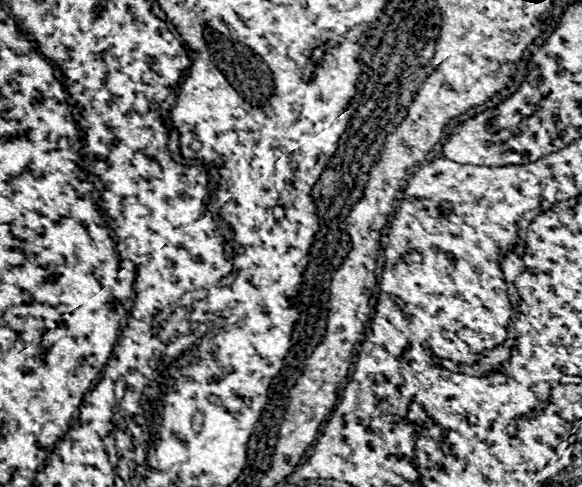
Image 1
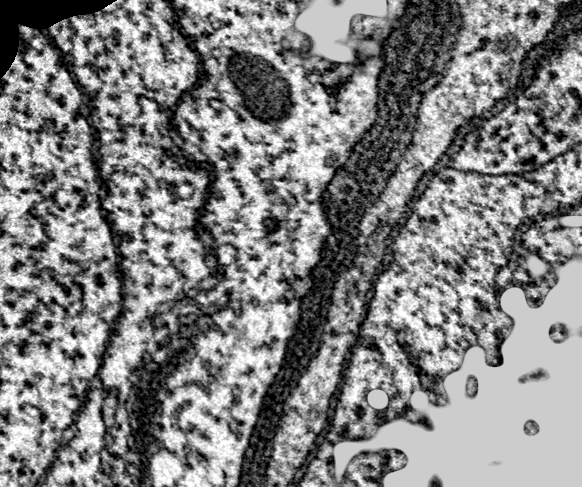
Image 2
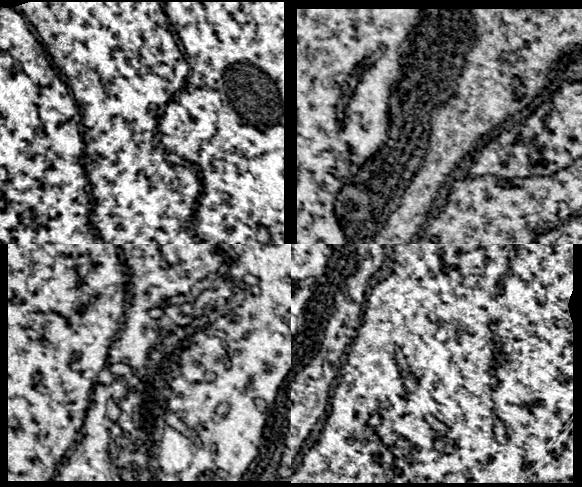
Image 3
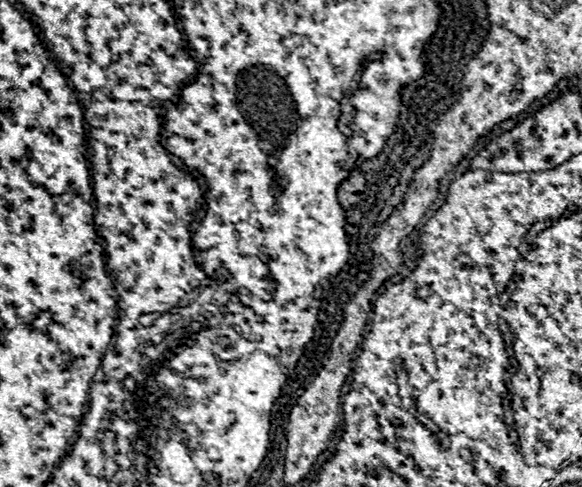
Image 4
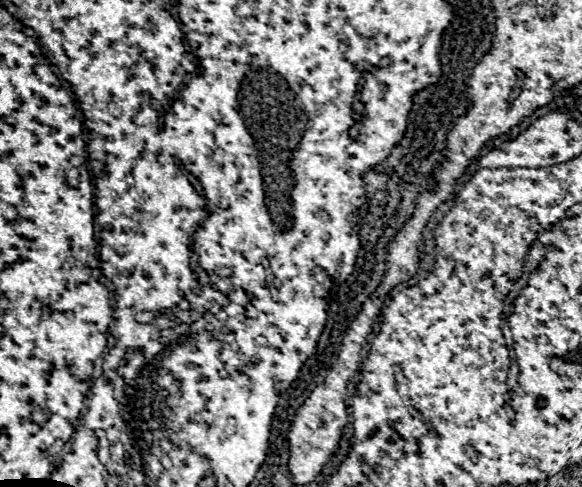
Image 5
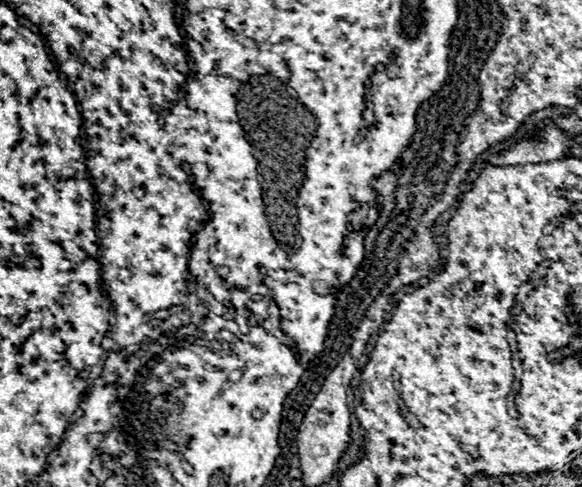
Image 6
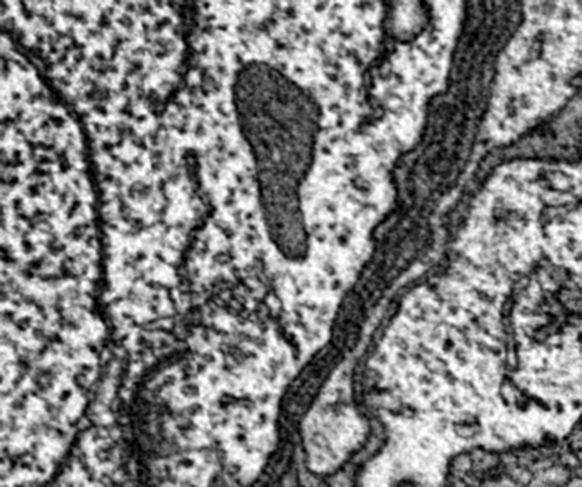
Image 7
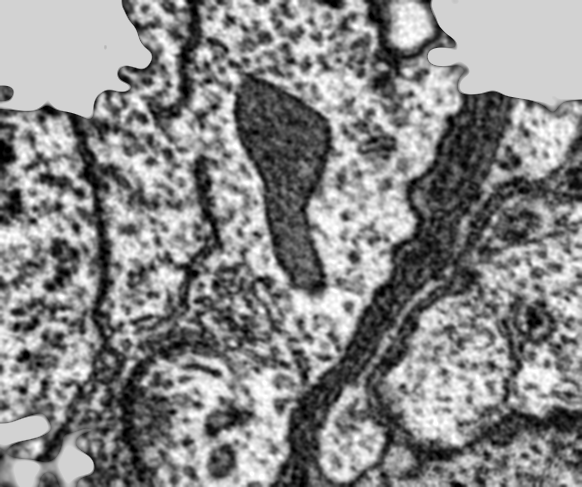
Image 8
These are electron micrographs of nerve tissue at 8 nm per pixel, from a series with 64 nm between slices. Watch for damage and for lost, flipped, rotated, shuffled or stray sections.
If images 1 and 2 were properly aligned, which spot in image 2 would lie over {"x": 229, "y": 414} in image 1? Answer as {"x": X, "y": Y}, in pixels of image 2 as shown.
{"x": 219, "y": 429}

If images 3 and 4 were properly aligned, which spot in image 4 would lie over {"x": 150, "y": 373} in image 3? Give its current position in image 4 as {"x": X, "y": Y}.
{"x": 146, "y": 379}

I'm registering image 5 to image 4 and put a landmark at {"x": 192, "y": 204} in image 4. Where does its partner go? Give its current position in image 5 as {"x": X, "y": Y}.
{"x": 193, "y": 205}

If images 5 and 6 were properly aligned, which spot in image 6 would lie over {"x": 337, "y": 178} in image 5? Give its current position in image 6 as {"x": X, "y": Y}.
{"x": 335, "y": 180}

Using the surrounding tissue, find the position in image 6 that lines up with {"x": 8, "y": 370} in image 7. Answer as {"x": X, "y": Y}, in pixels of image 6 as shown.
{"x": 4, "y": 362}

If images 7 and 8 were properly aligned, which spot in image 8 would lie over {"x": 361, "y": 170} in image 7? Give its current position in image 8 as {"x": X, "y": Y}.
{"x": 365, "y": 187}

